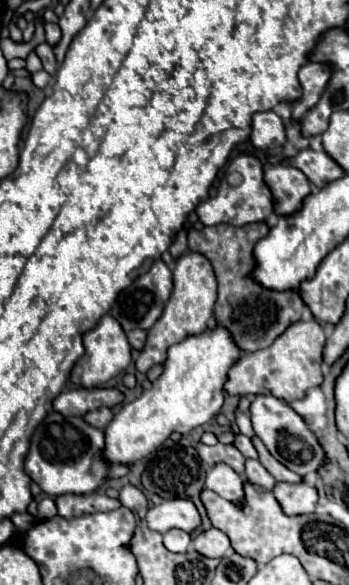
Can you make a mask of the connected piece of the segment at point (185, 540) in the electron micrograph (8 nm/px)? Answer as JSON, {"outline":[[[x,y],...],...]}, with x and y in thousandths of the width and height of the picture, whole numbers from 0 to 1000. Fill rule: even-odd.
{"outline":[[[490,904],[467,915],[467,932],[496,945],[536,945],[536,938],[547,932],[547,918],[542,918],[542,911],[530,911],[519,904]]]}

